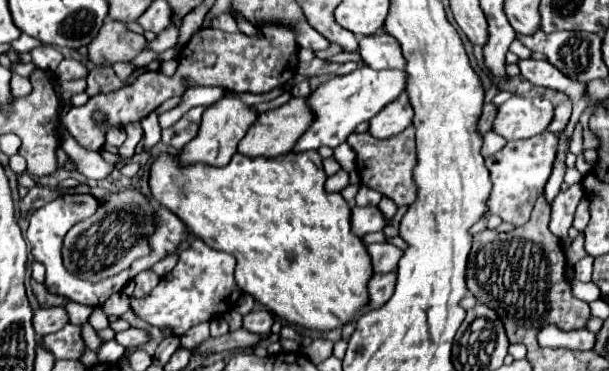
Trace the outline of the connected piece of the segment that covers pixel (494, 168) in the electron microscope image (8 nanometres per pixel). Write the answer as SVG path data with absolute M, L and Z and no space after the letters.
M542 132L528 140L506 142L502 150L486 158L486 168L490 170L492 180L490 198L486 202L488 212L498 214L504 222L510 222L514 226L524 226L526 220L530 220L530 212L534 208L536 198L544 192L544 186L550 178L556 148L558 148L558 136L552 132Z

